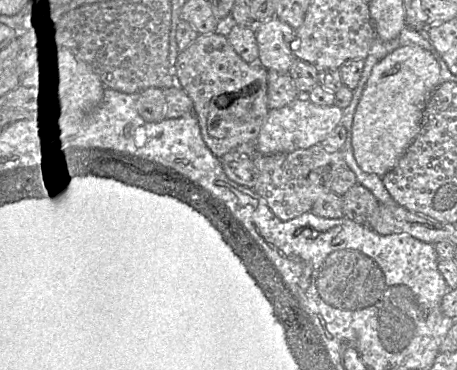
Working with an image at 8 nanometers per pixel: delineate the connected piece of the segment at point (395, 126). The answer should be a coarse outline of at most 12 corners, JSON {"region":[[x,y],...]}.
{"region":[[415,44],[374,65],[351,129],[382,177],[418,134],[440,83]]}

